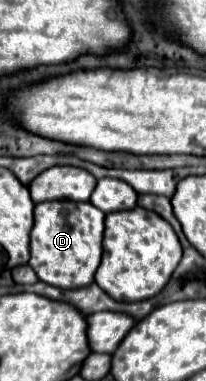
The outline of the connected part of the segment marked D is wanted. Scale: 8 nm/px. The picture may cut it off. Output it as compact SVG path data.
M53 200L35 206L35 226L31 230L31 260L29 266L35 270L39 280L65 288L83 288L93 282L95 270L101 262L101 240L103 240L105 214L91 202Z

